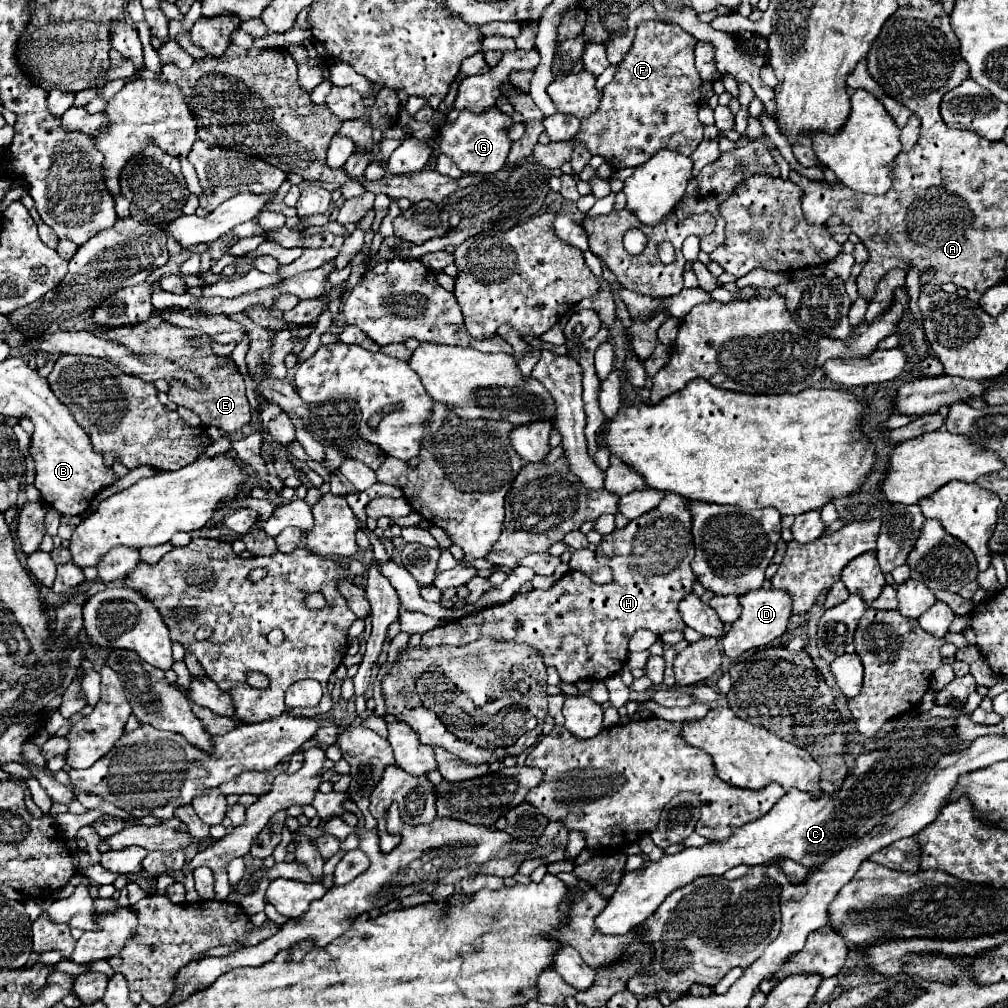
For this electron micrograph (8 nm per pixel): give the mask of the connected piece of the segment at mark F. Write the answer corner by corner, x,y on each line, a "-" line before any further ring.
640,23
630,51
618,63
616,77
604,87
598,111
582,119
574,141
586,143
592,155
602,155
618,171
638,167
662,149
690,157
704,129
698,121
702,79
694,67
694,45
696,39
678,25

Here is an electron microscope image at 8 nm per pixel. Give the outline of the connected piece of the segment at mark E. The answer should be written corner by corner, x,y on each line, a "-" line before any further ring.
150,319
142,325
128,325
118,329
106,329
98,331
102,339
114,339
116,343
128,347
134,355
164,355
166,359
174,361
176,367
188,367
188,371
196,371
200,379
204,379
204,391
192,391
190,387
184,387
182,383
176,383
174,379
168,379
168,399
176,405
182,405
190,411
194,411
204,427
218,427
226,433
238,431
244,425
250,423
250,403
246,399
246,385
242,375
236,371
234,361
230,355
216,355
212,351
212,337
204,335
196,329
182,329
172,323
166,323
162,319

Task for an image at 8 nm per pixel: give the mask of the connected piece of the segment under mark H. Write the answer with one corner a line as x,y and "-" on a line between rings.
666,493
658,507
632,519
624,529
616,529
610,535
604,535
596,547
598,563
612,569
612,581
606,585
598,585
590,579
590,575
582,571
568,571
562,579
554,583
552,589
540,591
532,589
530,593
516,593
510,601
492,605
480,611
464,615
460,621
446,623
434,627
422,635
422,647
432,645
468,645
476,639
490,637
498,641
514,641
526,643
540,651
546,667
556,667
560,679
564,683
576,683
580,679
588,681
604,681
610,675
622,671
624,661
628,657
628,641
638,629
648,629
656,635
664,631
684,631
684,621
678,613
678,603
692,593
692,585
696,575
690,569
694,559
694,543
692,543
692,513
684,497
676,493

